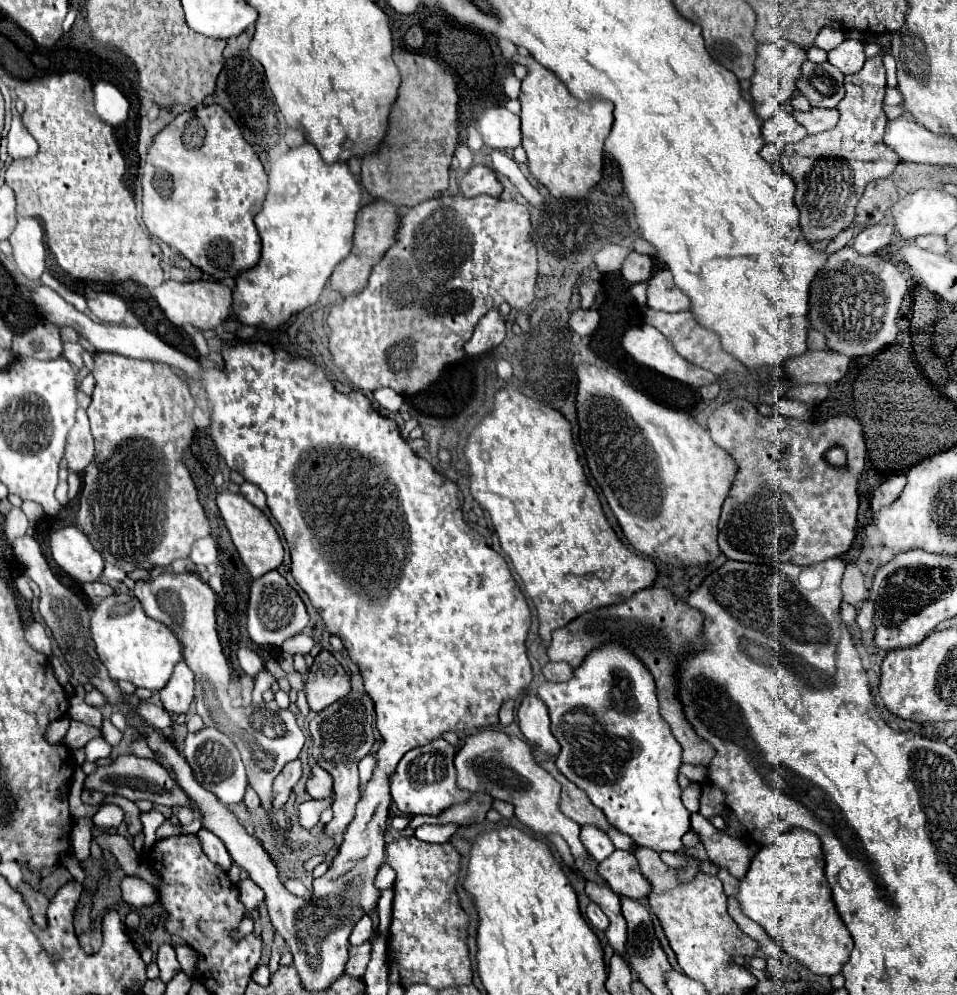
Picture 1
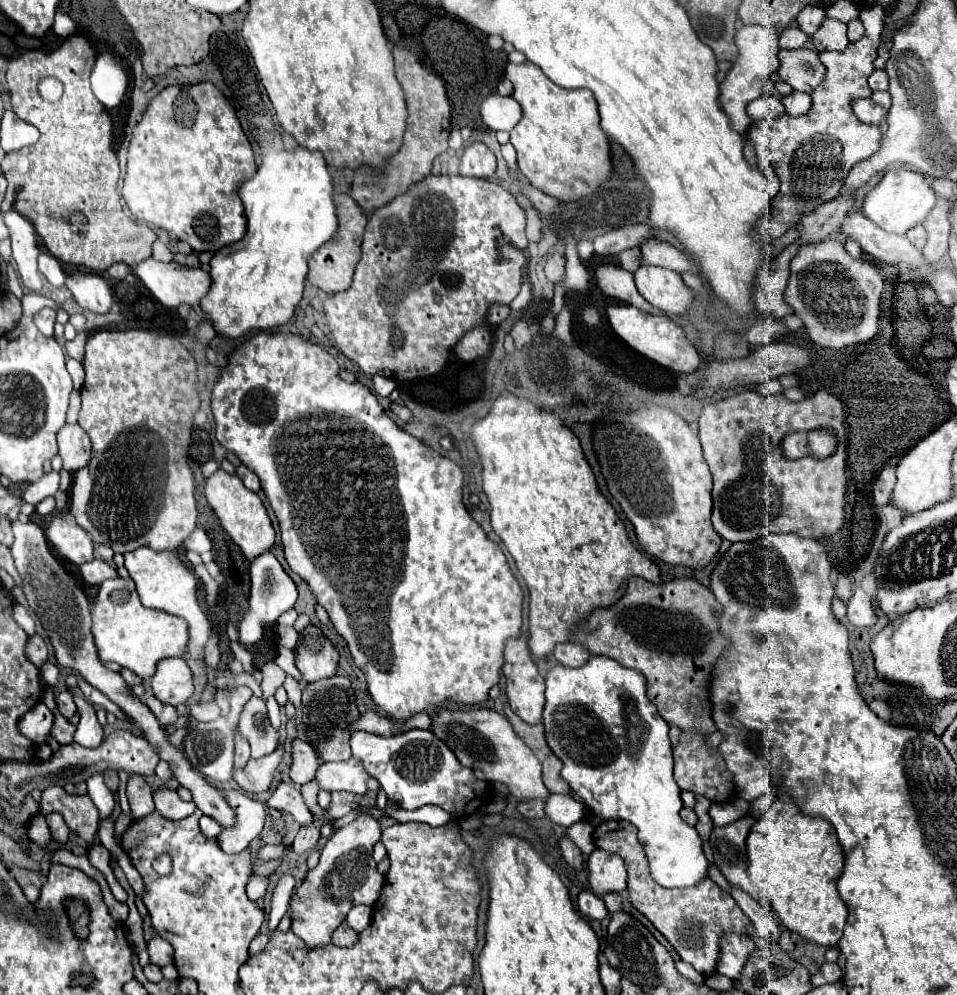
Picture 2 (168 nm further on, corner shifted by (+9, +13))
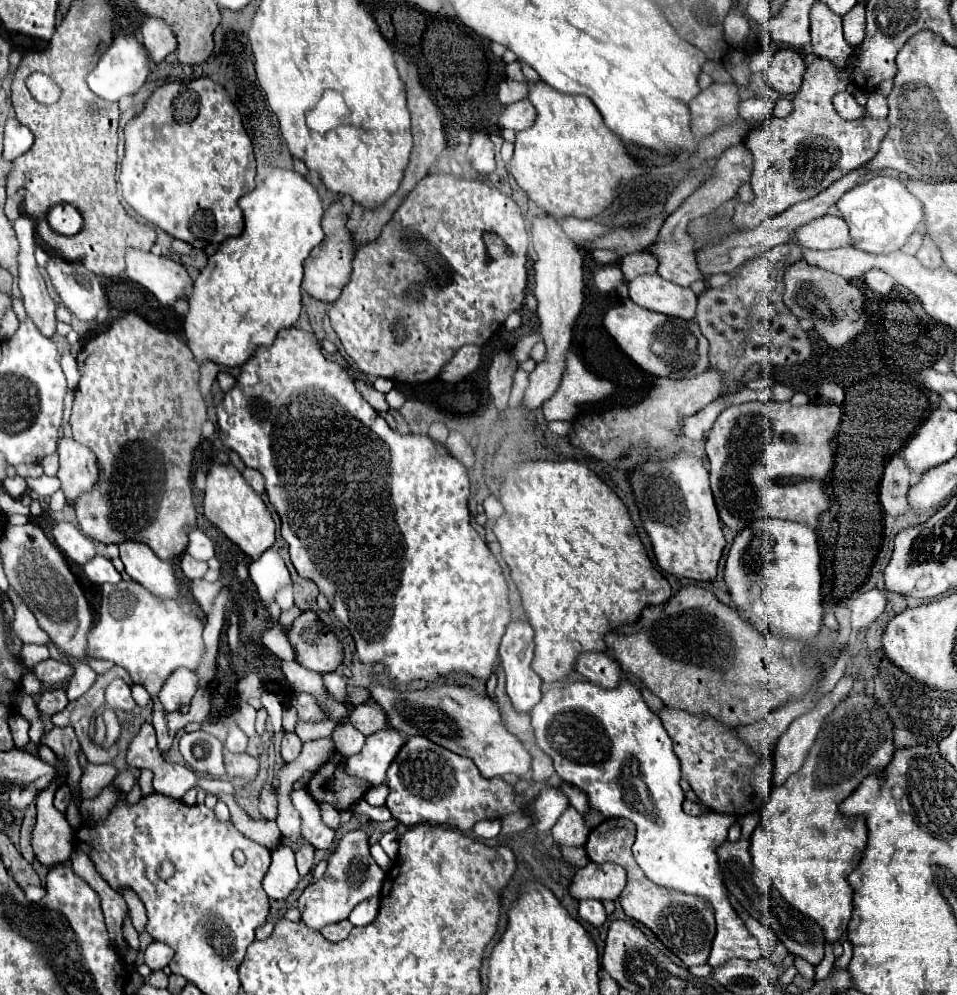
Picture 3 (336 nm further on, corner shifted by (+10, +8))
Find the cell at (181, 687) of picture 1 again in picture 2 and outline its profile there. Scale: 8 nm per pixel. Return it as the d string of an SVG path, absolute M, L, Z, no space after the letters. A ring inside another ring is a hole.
M185 658L161 660L151 678L151 688L161 702L171 706L183 704L193 694L193 674Z

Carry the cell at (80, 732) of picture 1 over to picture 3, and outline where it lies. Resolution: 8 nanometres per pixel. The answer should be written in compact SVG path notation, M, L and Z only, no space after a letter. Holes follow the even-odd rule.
M52 687L52 689L44 691L38 701L38 709L48 715L56 715L56 713L64 711L66 705L68 705L68 699L66 699L66 693L62 687Z

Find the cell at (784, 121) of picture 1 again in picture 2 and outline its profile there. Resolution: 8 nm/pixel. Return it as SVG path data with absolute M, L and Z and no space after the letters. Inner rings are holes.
M763 94L761 98L755 98L753 102L749 102L749 106L747 106L747 114L751 116L753 122L777 118L783 112L785 112L785 108L783 108L780 98L773 96L773 94L767 94L767 96Z

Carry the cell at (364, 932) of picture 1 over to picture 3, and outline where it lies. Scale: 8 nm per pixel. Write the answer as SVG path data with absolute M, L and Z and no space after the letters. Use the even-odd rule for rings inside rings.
M372 897L372 899L356 905L356 909L348 915L348 919L356 927L366 927L366 925L370 925L374 921L376 913L378 913L378 897Z

